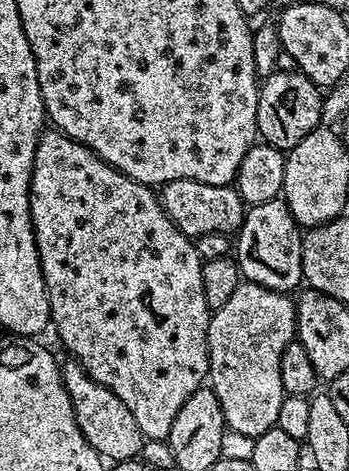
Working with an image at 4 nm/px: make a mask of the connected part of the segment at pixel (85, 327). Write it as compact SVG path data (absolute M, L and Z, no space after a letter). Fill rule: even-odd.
M57 130L43 131L42 137L38 139L30 179L30 217L34 223L38 257L48 290L50 323L53 331L58 331L59 342L70 351L69 355L82 365L88 376L100 382L100 386L112 390L112 394L116 394L116 398L120 398L120 402L128 406L132 418L136 418L136 426L140 426L146 440L166 440L172 430L172 422L176 422L176 414L180 414L180 406L184 406L184 402L192 398L195 390L207 383L210 375L210 351L206 339L212 310L208 302L204 302L203 260L196 254L194 240L185 236L174 225L172 218L168 218L168 214L162 209L159 193L151 185L128 178L120 170L101 160L92 150L88 150L88 146Z

